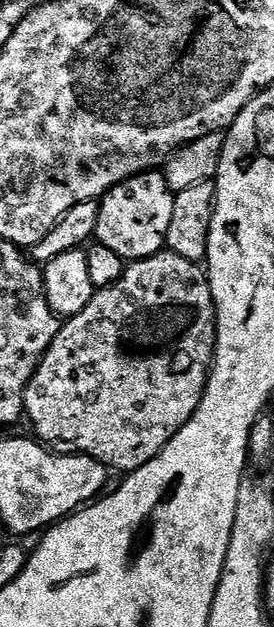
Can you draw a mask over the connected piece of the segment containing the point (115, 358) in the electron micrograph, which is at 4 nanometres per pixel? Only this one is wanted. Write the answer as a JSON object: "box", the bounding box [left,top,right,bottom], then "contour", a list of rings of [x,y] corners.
{"box":[22,251,216,474],"contour":[[[161,251],[143,257],[141,261],[133,261],[125,268],[123,277],[104,289],[93,292],[90,303],[82,307],[75,315],[67,318],[61,324],[56,338],[45,351],[32,381],[24,389],[22,398],[22,413],[32,424],[32,429],[37,438],[47,448],[61,455],[83,455],[92,457],[109,470],[121,469],[121,474],[133,473],[142,468],[150,459],[157,457],[168,446],[168,440],[174,436],[186,422],[192,418],[194,411],[204,398],[204,386],[208,384],[208,375],[216,352],[216,308],[212,292],[208,286],[208,274],[195,261],[187,261],[182,255],[169,251]]]}

